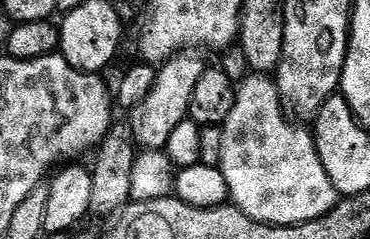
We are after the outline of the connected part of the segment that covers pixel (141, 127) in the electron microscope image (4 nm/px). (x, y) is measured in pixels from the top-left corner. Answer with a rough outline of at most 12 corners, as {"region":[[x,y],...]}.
{"region":[[204,63],[161,64],[152,93],[129,112],[139,148],[163,150],[189,116]]}

